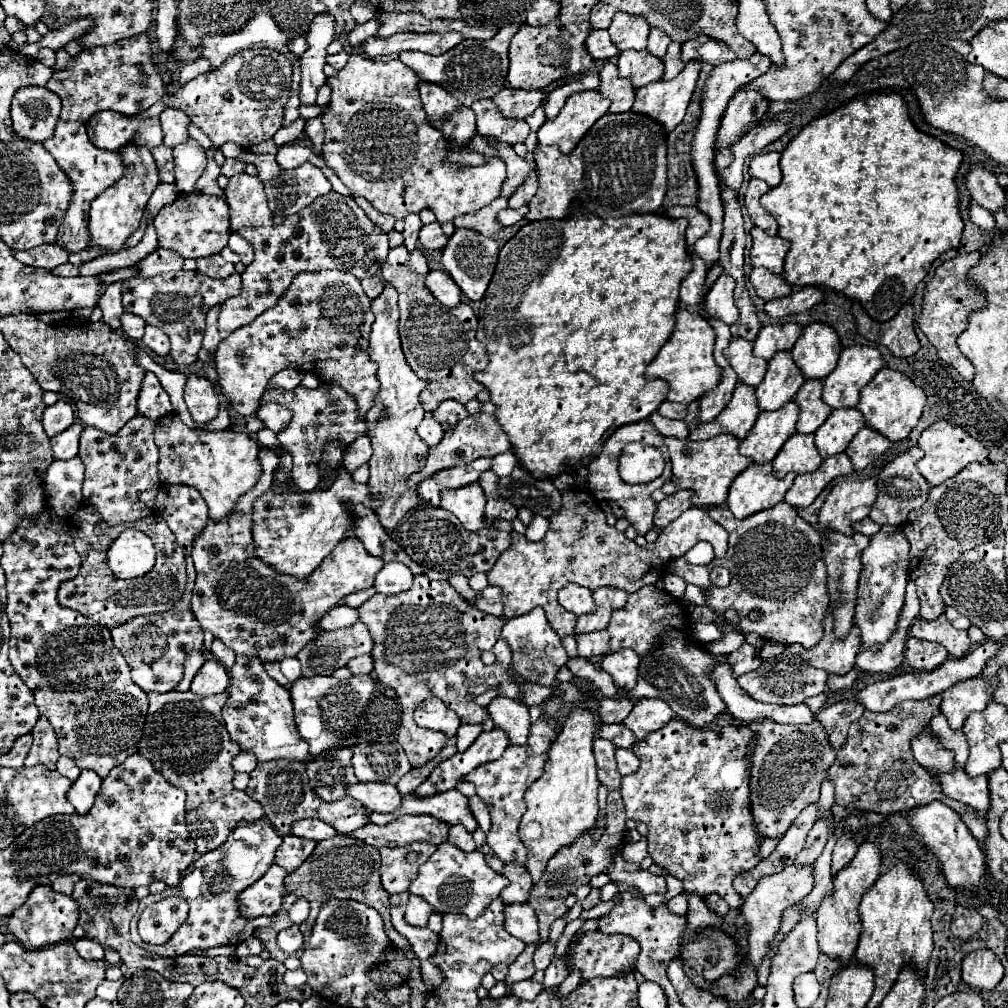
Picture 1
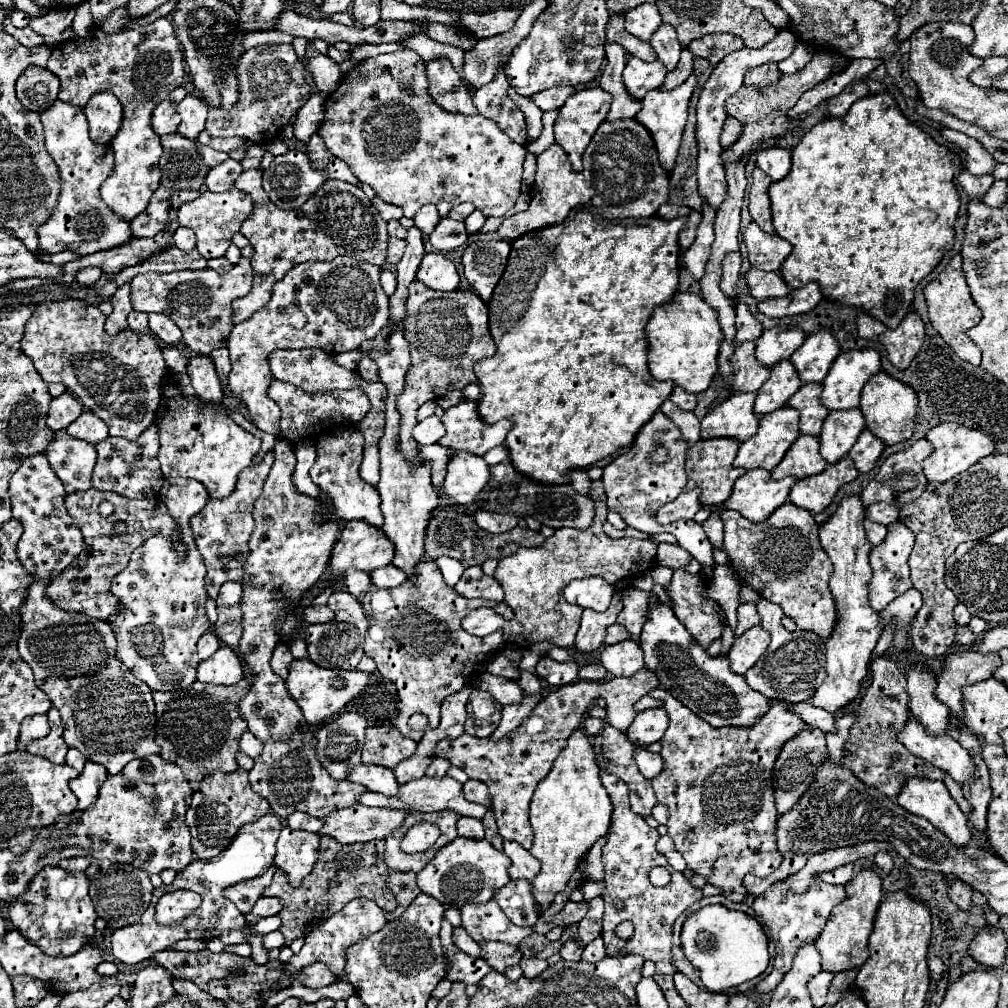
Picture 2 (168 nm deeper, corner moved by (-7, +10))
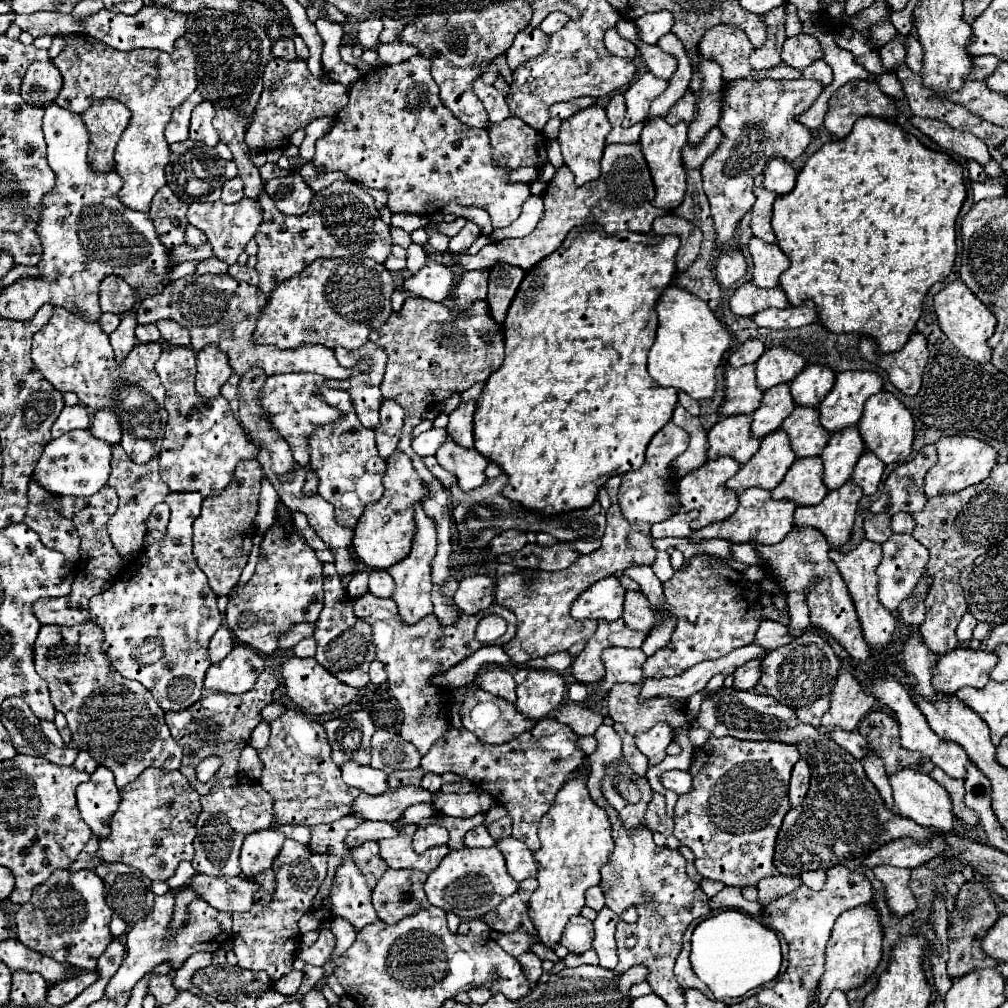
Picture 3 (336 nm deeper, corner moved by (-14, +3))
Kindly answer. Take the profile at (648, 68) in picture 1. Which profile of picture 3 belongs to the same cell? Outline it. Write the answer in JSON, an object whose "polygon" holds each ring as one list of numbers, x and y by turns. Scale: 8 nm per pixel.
{"polygon":[[644,73,638,81,634,81,624,93,626,107,628,107,626,125,634,125,638,121,644,121,654,97,660,97,666,91,666,85,668,85,668,81,658,79,652,73]]}

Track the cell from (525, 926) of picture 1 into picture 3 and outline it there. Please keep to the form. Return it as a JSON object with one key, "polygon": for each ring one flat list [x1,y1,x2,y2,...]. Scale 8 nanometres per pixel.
{"polygon":[[534,877,524,879,514,895,506,897,494,911,484,915,488,927,502,933,510,933,510,931,534,933,534,925,528,915,528,901,534,889,536,889,536,879]]}

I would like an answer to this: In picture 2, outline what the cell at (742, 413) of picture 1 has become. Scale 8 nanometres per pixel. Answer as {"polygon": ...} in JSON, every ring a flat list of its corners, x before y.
{"polygon":[[731,394,701,420,701,438,733,438,745,442,757,432,759,416,753,412,755,394]]}

